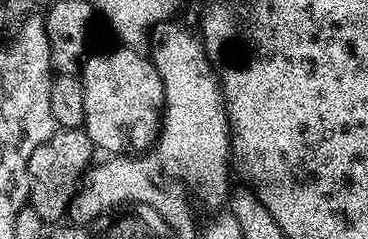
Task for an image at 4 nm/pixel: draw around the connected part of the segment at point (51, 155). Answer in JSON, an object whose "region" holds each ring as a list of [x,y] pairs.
{"region":[[[56,128],[50,138],[42,145],[38,145],[30,155],[30,165],[28,166],[28,176],[31,178],[31,193],[29,195],[29,204],[35,212],[46,223],[59,222],[63,214],[66,215],[71,208],[73,199],[79,191],[81,181],[87,170],[93,164],[93,155],[96,154],[96,148],[89,139],[89,135],[83,131],[83,128]]]}

